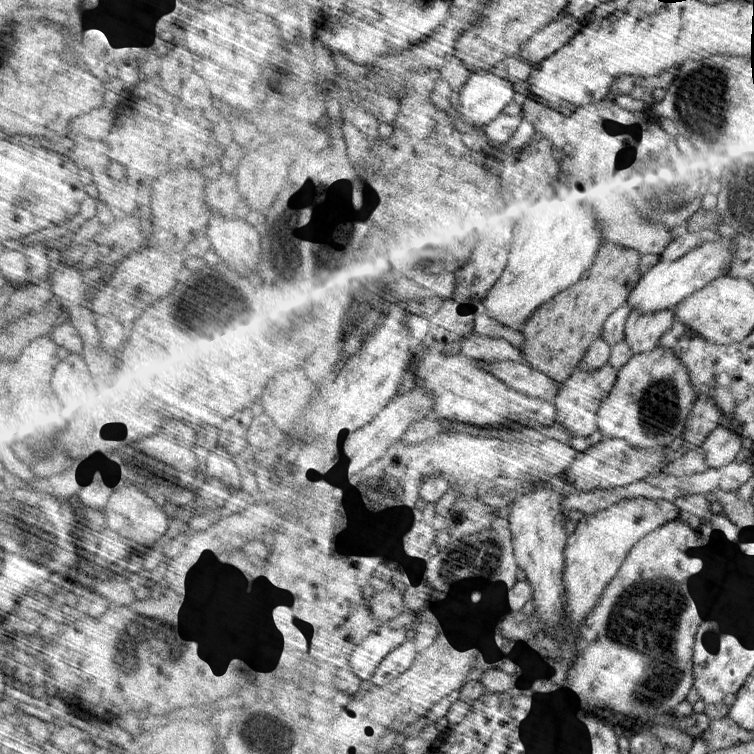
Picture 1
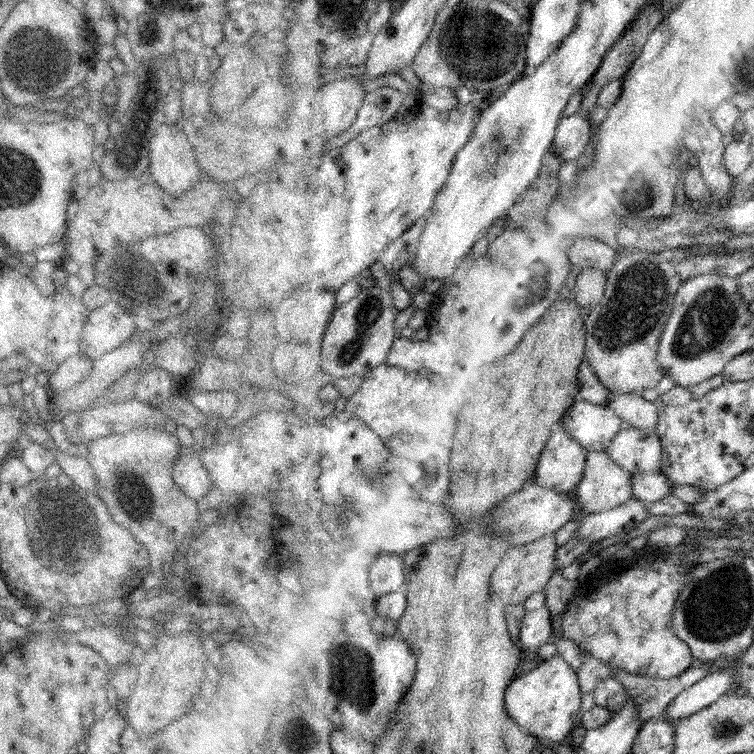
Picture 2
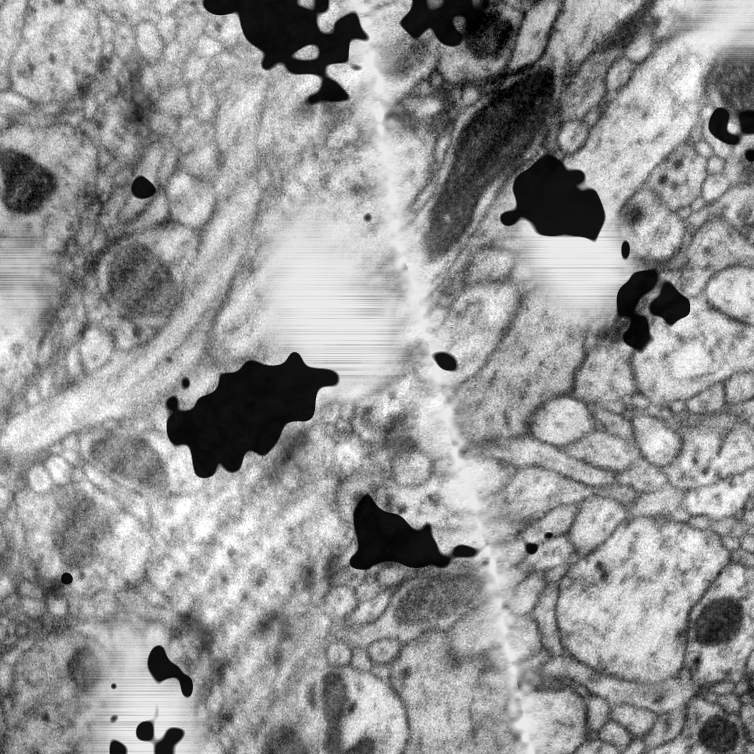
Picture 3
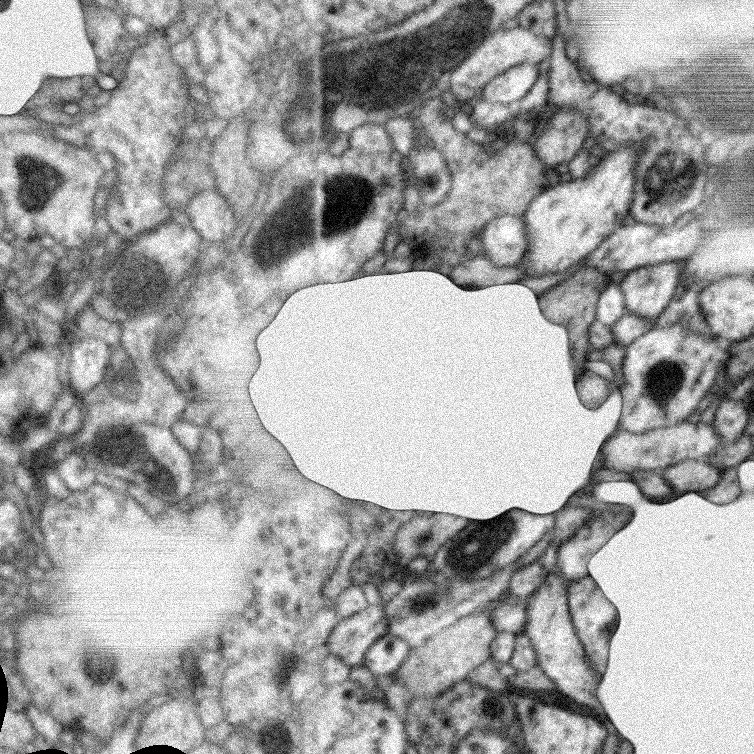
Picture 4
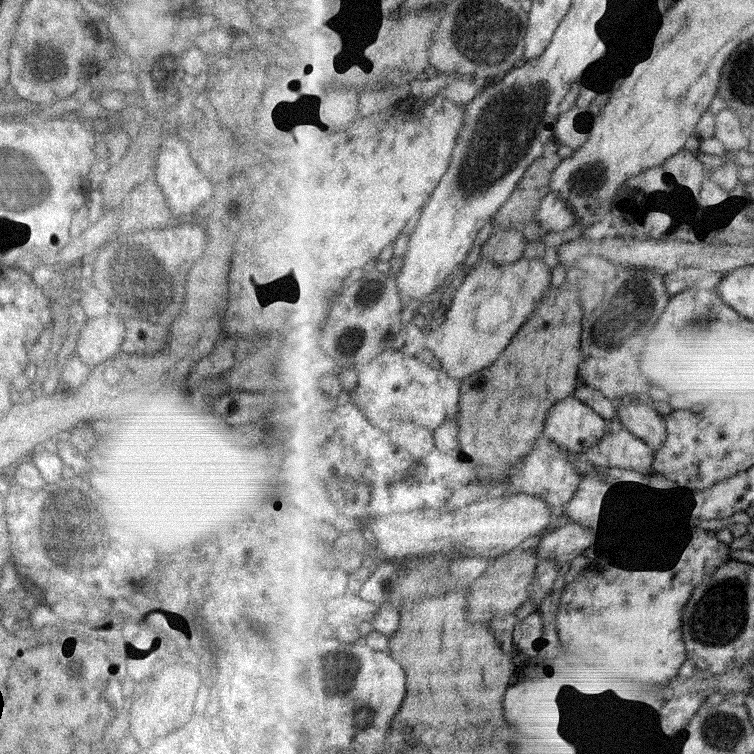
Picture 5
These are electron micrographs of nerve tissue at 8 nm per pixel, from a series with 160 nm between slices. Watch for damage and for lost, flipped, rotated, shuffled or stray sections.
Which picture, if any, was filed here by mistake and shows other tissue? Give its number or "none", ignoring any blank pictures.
none

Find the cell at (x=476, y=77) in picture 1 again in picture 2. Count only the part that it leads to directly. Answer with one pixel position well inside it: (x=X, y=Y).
(x=552, y=21)

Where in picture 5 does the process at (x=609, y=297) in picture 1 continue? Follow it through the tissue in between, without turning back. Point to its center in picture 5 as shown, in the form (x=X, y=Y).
(x=504, y=410)

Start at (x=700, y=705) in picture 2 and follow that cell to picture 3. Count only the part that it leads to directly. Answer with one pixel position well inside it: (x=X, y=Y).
(x=670, y=726)

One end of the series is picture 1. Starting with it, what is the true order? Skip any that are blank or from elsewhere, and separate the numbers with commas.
1, 4, 3, 5, 2

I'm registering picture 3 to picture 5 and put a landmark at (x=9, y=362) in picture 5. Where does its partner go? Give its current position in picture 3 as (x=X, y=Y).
(x=11, y=361)

